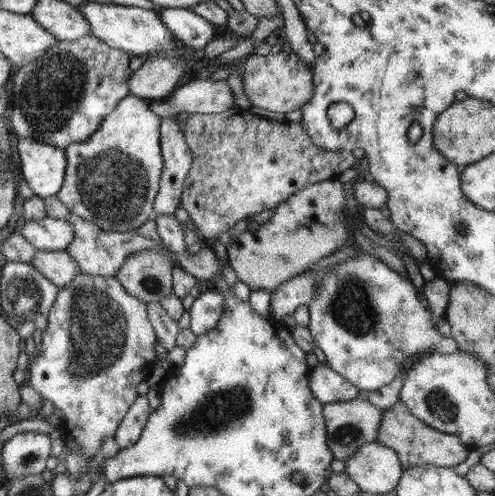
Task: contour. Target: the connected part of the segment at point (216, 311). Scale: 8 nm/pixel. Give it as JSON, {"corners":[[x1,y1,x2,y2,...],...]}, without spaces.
{"corners":[[204,292,190,302,190,329,202,335,216,328,220,316,224,314,225,296,218,292]]}

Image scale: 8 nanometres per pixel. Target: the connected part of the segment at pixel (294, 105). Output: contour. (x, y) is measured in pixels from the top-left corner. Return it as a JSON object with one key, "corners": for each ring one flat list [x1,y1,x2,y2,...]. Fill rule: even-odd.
{"corners":[[294,51,270,52,266,56,260,56,254,52,244,59,242,65,245,69,242,74,244,93,252,106,286,114,300,110,312,98,315,88,312,83,313,67,303,62]]}

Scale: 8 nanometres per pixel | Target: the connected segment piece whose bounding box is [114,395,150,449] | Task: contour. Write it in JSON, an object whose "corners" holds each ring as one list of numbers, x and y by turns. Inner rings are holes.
{"corners":[[138,395,116,430,114,440,121,449,132,446,140,438,148,422,148,416,150,416,150,402,146,395]]}

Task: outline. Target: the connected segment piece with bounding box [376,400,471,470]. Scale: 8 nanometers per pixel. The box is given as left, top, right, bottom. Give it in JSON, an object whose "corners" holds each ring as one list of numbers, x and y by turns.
{"corners":[[400,400,394,408,382,410,382,420,380,420,380,430,378,430,376,441,398,453,398,458,404,470,418,468,418,466,424,466,424,464,446,468,454,467,466,462,466,458,471,452,470,447,462,443,456,435,430,428,428,424,424,424,422,420,412,416,412,413]]}

